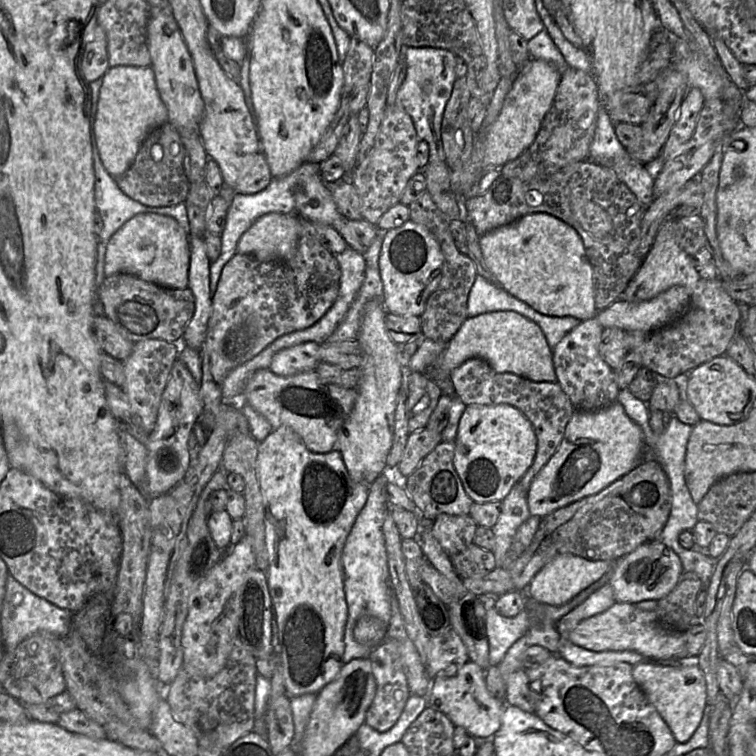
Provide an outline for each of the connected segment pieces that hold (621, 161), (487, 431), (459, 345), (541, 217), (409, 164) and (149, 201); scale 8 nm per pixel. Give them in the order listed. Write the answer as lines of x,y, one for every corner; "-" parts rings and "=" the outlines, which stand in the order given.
601,98
597,127
590,145
590,160
613,169
639,201
649,206
654,201
654,178
644,165
629,155
619,141
614,125
=
510,404
468,405
455,437
454,467
468,496
477,503
503,501
532,465
537,451
535,430
=
515,311
488,312
468,317
425,374
433,381
445,380
468,359
481,358
499,373
509,372
535,382
557,382
552,352
534,321
=
529,213
508,225
479,237
484,262
499,286
536,311
550,316
573,316
579,320
594,317
597,308
594,298
593,268
577,231
563,220
548,213
=
396,103
386,105
374,145
366,158
349,173
361,202
363,220
376,225
382,215
400,202
409,179
419,171
417,143
419,139
411,117
=
169,122
152,129
143,140
130,167
114,177
128,197
150,207
174,206
185,202
189,182
184,172
185,147
178,130

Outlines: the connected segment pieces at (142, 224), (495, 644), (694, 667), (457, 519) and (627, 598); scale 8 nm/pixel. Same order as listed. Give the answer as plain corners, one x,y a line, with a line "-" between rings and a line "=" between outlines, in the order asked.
139,213
126,221
107,242
106,276
125,272
163,287
184,289
188,287
189,267
189,239
185,230
171,216
=
489,605
486,625
489,663
498,665
508,649
527,632
529,628
527,610
524,609
513,617
505,617
500,615
493,605
=
695,661
679,666
638,663
632,667
632,677
667,723
675,740
687,742
698,728
707,705
706,682
698,664
=
440,514
433,524
433,535
449,557
473,543
476,521
470,515
=
654,539
615,560
609,582
616,602
636,604
643,600
659,600
668,595
679,582
682,573
683,566
677,553

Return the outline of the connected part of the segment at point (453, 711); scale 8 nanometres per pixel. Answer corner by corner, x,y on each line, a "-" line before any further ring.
468,660
451,676
439,673
432,681
427,695
428,706
445,714
454,724
466,729
477,740
492,738
501,725
504,702
496,699
487,689
486,670

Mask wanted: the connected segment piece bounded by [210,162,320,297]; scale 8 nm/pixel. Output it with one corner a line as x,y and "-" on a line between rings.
304,162
297,169
278,178
271,178
269,185
256,194
235,193
228,209
226,225
221,234
221,253
217,260
210,264
210,294
213,297
218,286
220,275
226,263
237,253
237,244
242,235
251,227
254,221
264,214
277,212
282,214
295,213
293,188
301,178
319,174
320,163

